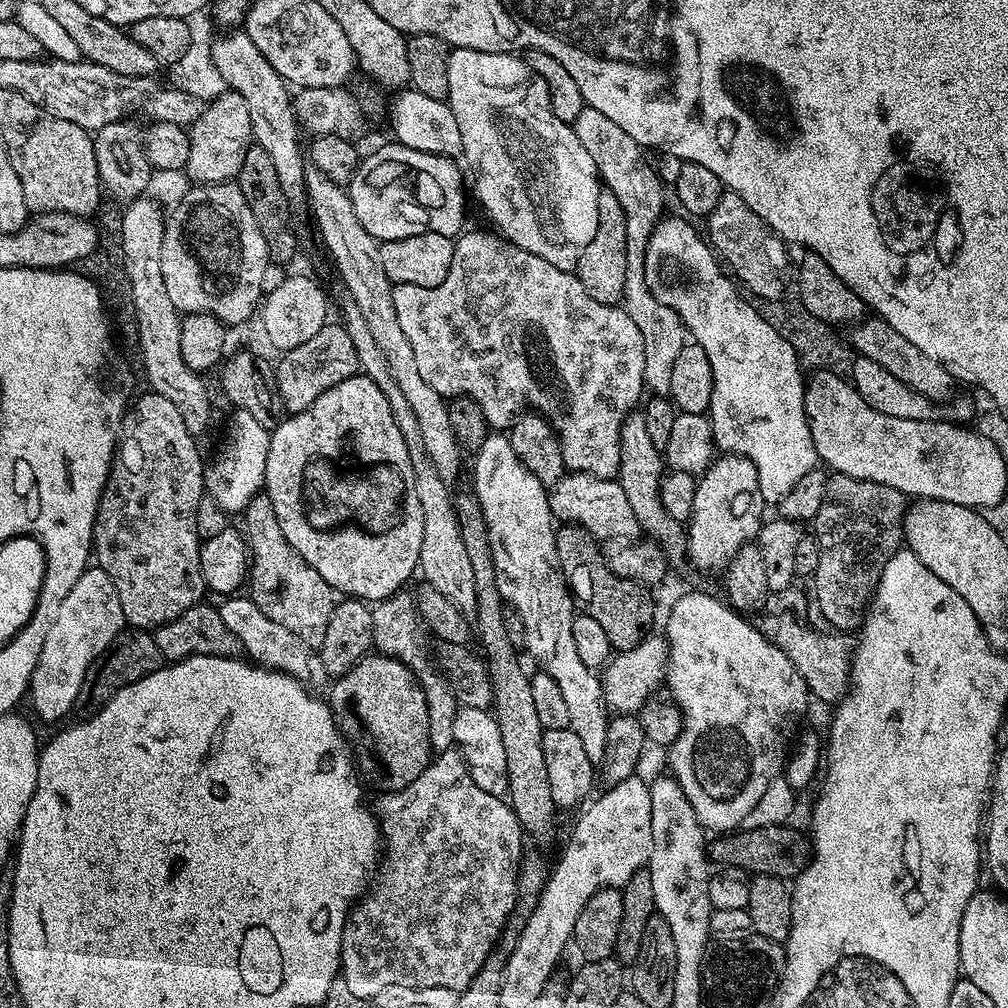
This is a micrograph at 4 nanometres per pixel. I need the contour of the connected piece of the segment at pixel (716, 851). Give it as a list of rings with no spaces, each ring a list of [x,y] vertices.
[[[767,824],[761,828],[733,830],[717,835],[716,841],[707,845],[706,852],[711,863],[716,866],[741,868],[743,872],[762,876],[795,878],[808,864],[812,855],[812,845],[805,833],[803,836],[798,829],[792,827],[788,824]]]

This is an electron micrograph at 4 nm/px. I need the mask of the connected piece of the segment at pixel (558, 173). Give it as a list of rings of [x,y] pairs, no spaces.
[[[452,48],[448,53],[448,73],[450,74],[450,90],[447,102],[452,107],[454,122],[458,122],[458,130],[462,134],[462,156],[468,159],[472,167],[472,176],[476,179],[476,196],[482,207],[488,211],[488,216],[497,224],[499,235],[503,239],[517,244],[530,254],[538,254],[538,258],[546,258],[550,266],[558,266],[558,270],[571,272],[578,266],[582,258],[582,250],[590,246],[590,238],[594,238],[594,230],[598,230],[598,194],[602,191],[600,173],[596,170],[594,158],[590,158],[590,150],[578,142],[578,134],[572,125],[562,122],[552,109],[552,99],[548,93],[546,82],[534,74],[527,59],[510,52],[483,52],[473,48]]]

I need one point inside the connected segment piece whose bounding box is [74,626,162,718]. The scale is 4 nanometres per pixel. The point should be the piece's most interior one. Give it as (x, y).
(134, 653)

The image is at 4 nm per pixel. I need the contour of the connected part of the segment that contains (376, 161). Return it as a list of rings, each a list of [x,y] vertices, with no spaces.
[[[395,142],[384,144],[377,152],[365,155],[352,175],[352,181],[346,185],[348,197],[354,206],[354,214],[358,214],[358,222],[362,222],[362,230],[366,230],[366,234],[370,234],[378,242],[427,232],[453,238],[461,235],[465,227],[464,180],[460,177],[460,168],[456,163],[451,156],[412,150],[410,146]]]

